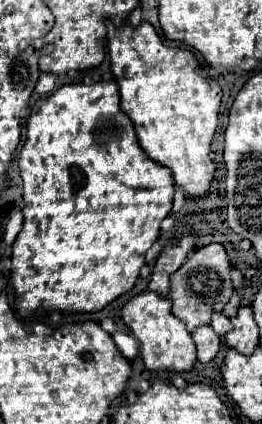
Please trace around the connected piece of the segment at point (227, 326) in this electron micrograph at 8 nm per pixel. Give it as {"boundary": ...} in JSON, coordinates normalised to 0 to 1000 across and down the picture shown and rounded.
{"boundary":[[[821,736],[821,741],[813,741],[805,769],[813,769],[813,778],[821,778],[836,792],[859,792],[859,783],[882,778],[882,759],[874,759],[874,750],[866,750],[851,736]]]}

